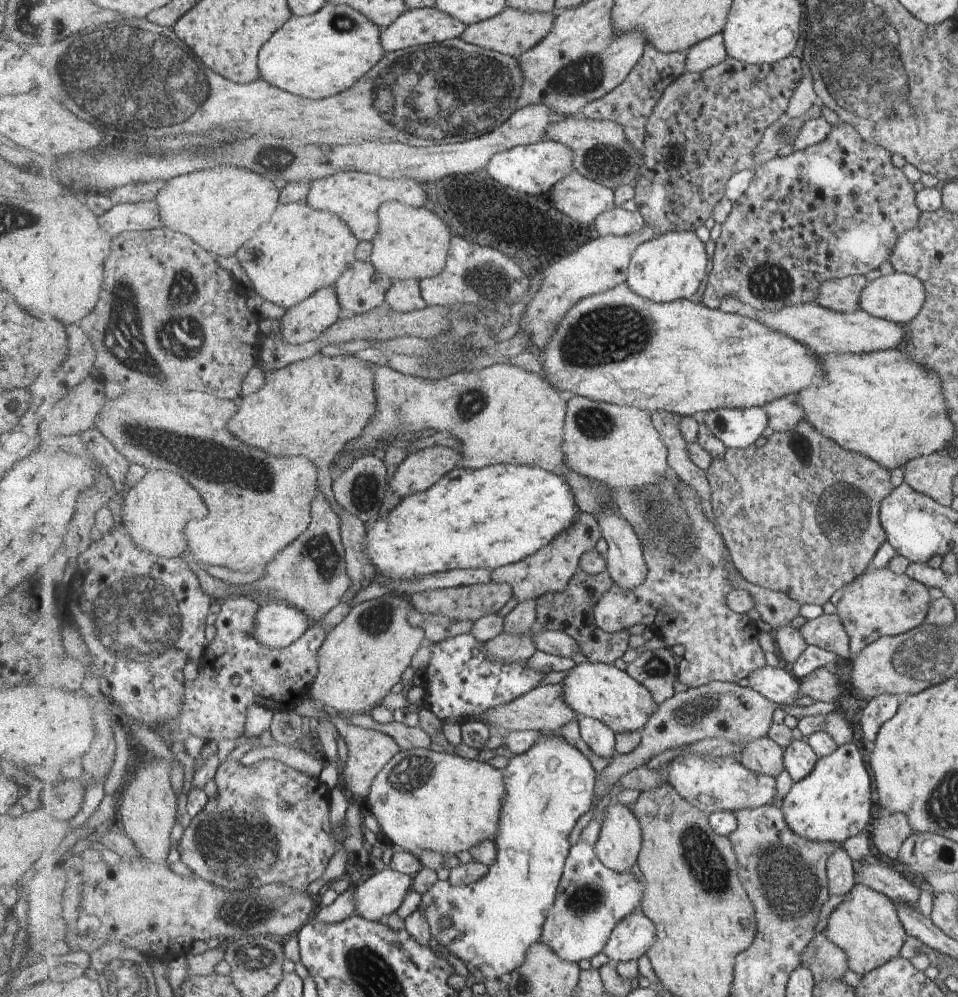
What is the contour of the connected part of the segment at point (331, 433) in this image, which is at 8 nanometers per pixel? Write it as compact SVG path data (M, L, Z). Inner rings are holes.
M315 351L305 360L270 372L261 390L241 398L240 409L230 420L231 432L270 455L308 456L319 470L330 470L347 442L359 438L377 414L374 366L359 354L339 358Z

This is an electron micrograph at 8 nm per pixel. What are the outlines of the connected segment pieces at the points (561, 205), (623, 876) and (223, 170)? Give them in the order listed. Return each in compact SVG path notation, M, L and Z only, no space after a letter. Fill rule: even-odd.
M577 169L549 192L553 206L581 224L594 224L599 215L616 207L616 191L589 180Z
M579 840L576 845L570 848L570 855L567 857L564 866L558 895L551 907L550 914L547 915L540 942L549 945L563 960L576 963L581 962L581 960L591 960L599 952L604 952L615 927L619 926L622 920L637 908L641 908L645 890L644 880L637 880L631 871L618 873L607 868L607 865L599 860L598 854L595 852L595 845Z
M217 166L171 179L156 200L160 204L165 226L189 235L215 258L229 258L254 236L263 223L271 220L281 195L282 190L275 186L267 174L258 173L257 170L249 172L244 168Z

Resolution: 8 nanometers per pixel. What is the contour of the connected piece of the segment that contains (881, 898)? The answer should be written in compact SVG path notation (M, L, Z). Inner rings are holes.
M859 882L846 896L846 900L832 910L829 924L823 930L837 946L849 954L851 970L860 975L866 975L899 956L899 948L905 942L905 931L887 895Z

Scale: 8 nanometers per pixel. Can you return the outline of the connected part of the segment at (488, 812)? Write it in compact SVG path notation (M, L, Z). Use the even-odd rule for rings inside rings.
M421 747L400 749L376 776L367 798L367 809L377 818L384 841L397 849L416 855L424 850L453 854L470 852L474 846L498 837L502 808L508 796L504 776L504 768L497 769L487 762L467 759L455 752L433 752Z

